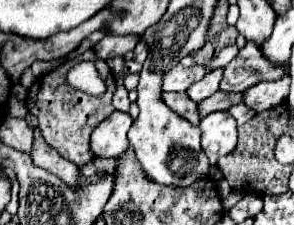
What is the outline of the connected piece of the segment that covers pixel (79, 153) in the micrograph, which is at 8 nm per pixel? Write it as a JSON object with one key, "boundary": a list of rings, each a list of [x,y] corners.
{"boundary":[[[88,49],[88,55],[92,55],[90,61],[94,61],[96,65],[96,71],[98,75],[104,79],[104,83],[108,85],[108,91],[104,97],[92,97],[84,91],[74,91],[68,83],[66,83],[66,73],[70,67],[78,65],[78,59],[70,59],[68,63],[64,63],[62,67],[54,69],[52,73],[40,77],[38,81],[34,81],[34,85],[28,89],[28,111],[32,115],[36,115],[38,119],[38,127],[40,127],[40,133],[44,137],[44,141],[54,147],[64,159],[76,163],[78,167],[92,161],[92,153],[90,153],[90,133],[92,129],[102,123],[106,117],[110,117],[114,113],[114,107],[112,107],[112,95],[116,91],[116,81],[114,81],[114,75],[108,67],[108,63],[100,61],[94,57],[94,53]]]}

